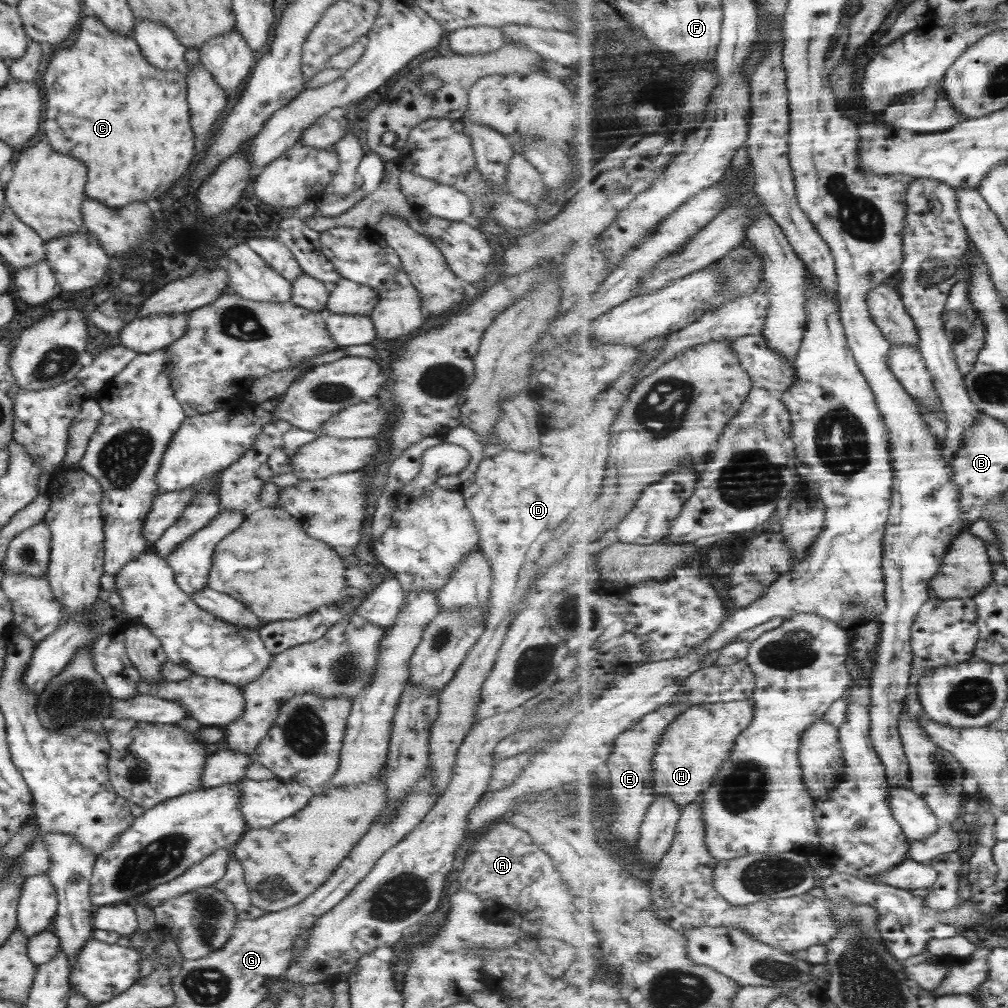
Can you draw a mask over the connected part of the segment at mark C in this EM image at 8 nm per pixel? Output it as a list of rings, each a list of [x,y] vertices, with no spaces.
[[[83,16],[78,23],[79,29],[72,46],[61,47],[60,51],[52,54],[45,73],[41,74],[41,94],[45,94],[45,109],[43,110],[44,139],[49,143],[51,150],[59,154],[69,154],[71,158],[77,158],[87,168],[87,178],[84,184],[84,196],[100,202],[109,208],[121,208],[129,202],[147,202],[159,198],[159,194],[167,192],[173,182],[177,182],[179,176],[189,168],[189,162],[193,158],[193,133],[189,123],[188,104],[186,101],[186,78],[177,70],[155,70],[151,64],[147,64],[146,58],[140,53],[139,47],[132,36],[121,36],[112,30],[107,30],[98,18]]]

